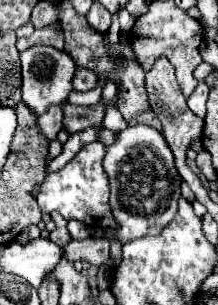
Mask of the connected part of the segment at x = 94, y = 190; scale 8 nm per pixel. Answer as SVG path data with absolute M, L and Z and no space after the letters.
M99 141L85 145L63 169L49 173L41 183L37 193L37 203L43 213L59 211L67 221L77 219L87 227L101 227L101 229L115 229L115 217L111 215L109 205L109 183L107 173L103 171L103 157L107 147Z

